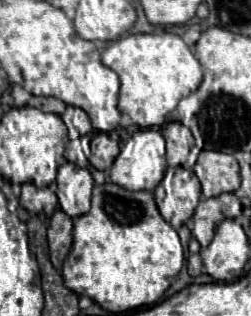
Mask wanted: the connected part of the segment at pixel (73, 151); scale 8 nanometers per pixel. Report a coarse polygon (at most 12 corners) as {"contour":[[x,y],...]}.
{"contour":[[88,135],[69,141],[64,157],[83,168],[89,165],[82,146],[89,146]]}

